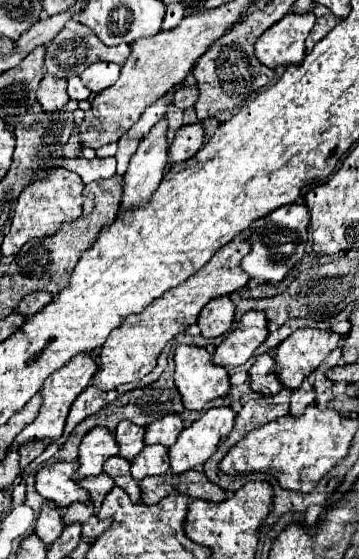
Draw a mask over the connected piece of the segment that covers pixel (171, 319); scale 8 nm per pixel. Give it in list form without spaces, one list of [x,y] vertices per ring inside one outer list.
[[[231,241],[229,245],[221,247],[211,257],[211,261],[207,261],[185,283],[181,283],[179,287],[163,293],[143,313],[125,317],[125,321],[109,333],[105,345],[101,347],[99,369],[93,375],[93,385],[101,391],[111,391],[111,389],[115,389],[123,383],[133,383],[133,381],[139,381],[145,375],[149,375],[157,365],[157,359],[159,359],[163,347],[177,333],[181,333],[185,327],[189,327],[197,321],[201,309],[209,303],[209,299],[229,295],[229,293],[245,287],[249,277],[239,267],[239,261],[245,253],[249,253],[249,243],[247,241]]]

